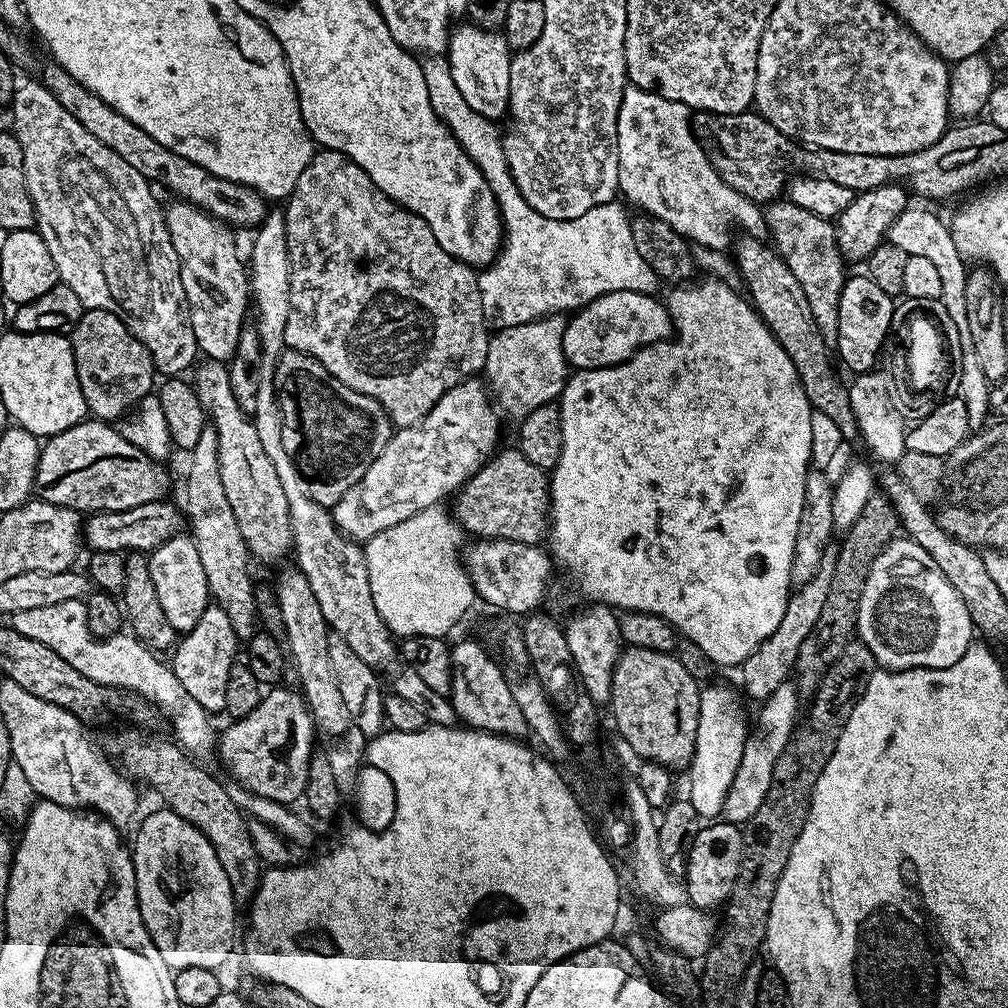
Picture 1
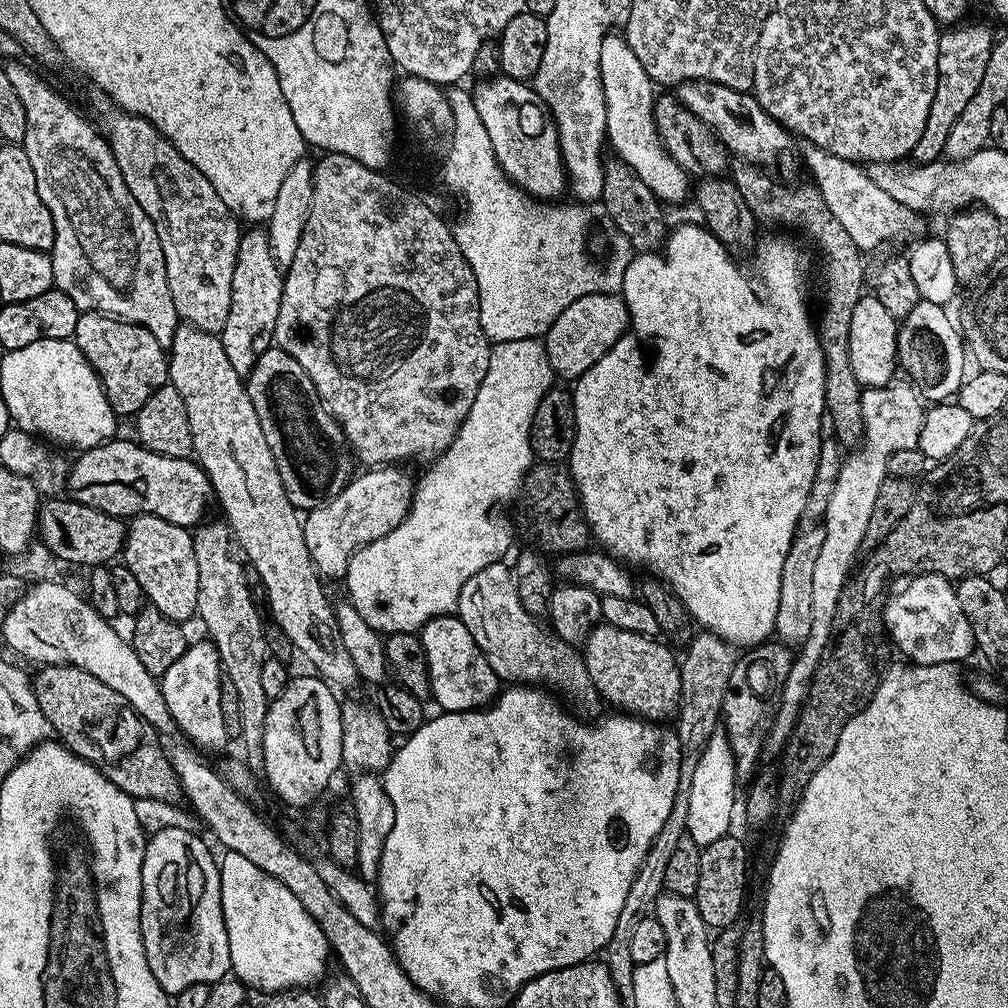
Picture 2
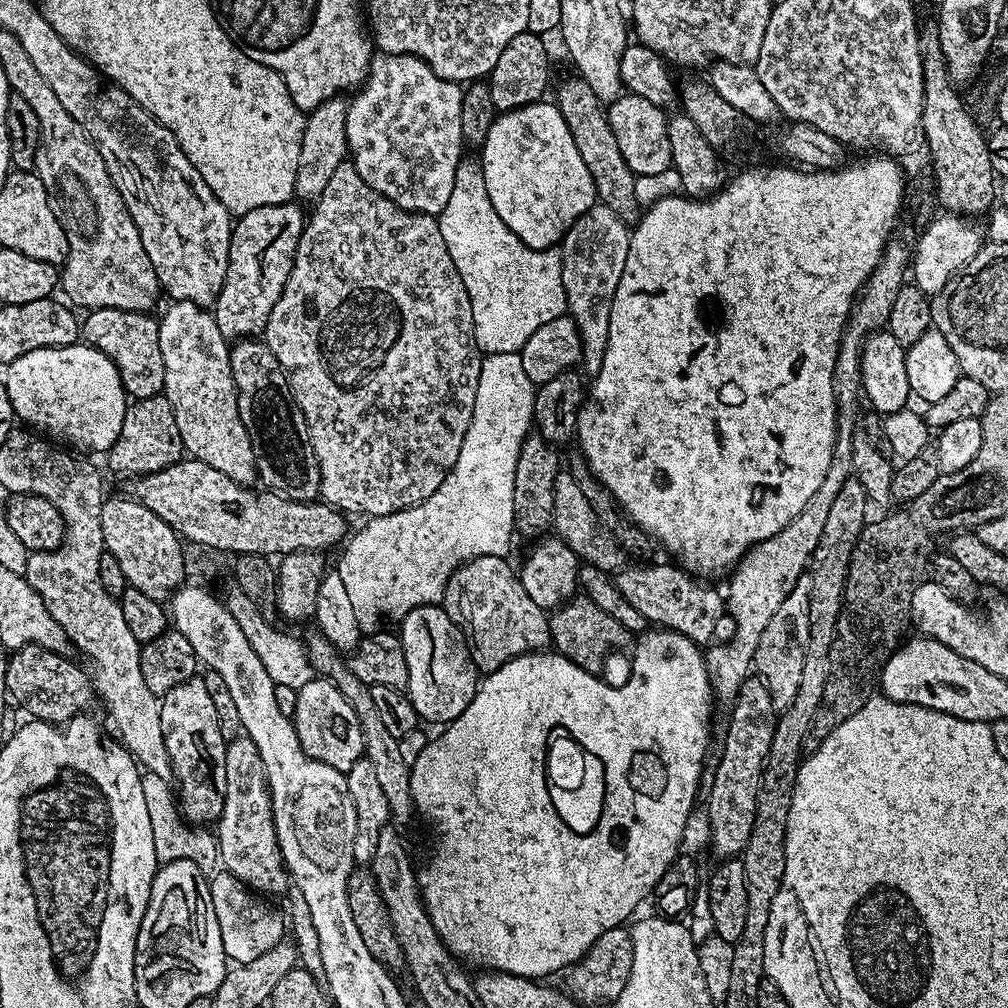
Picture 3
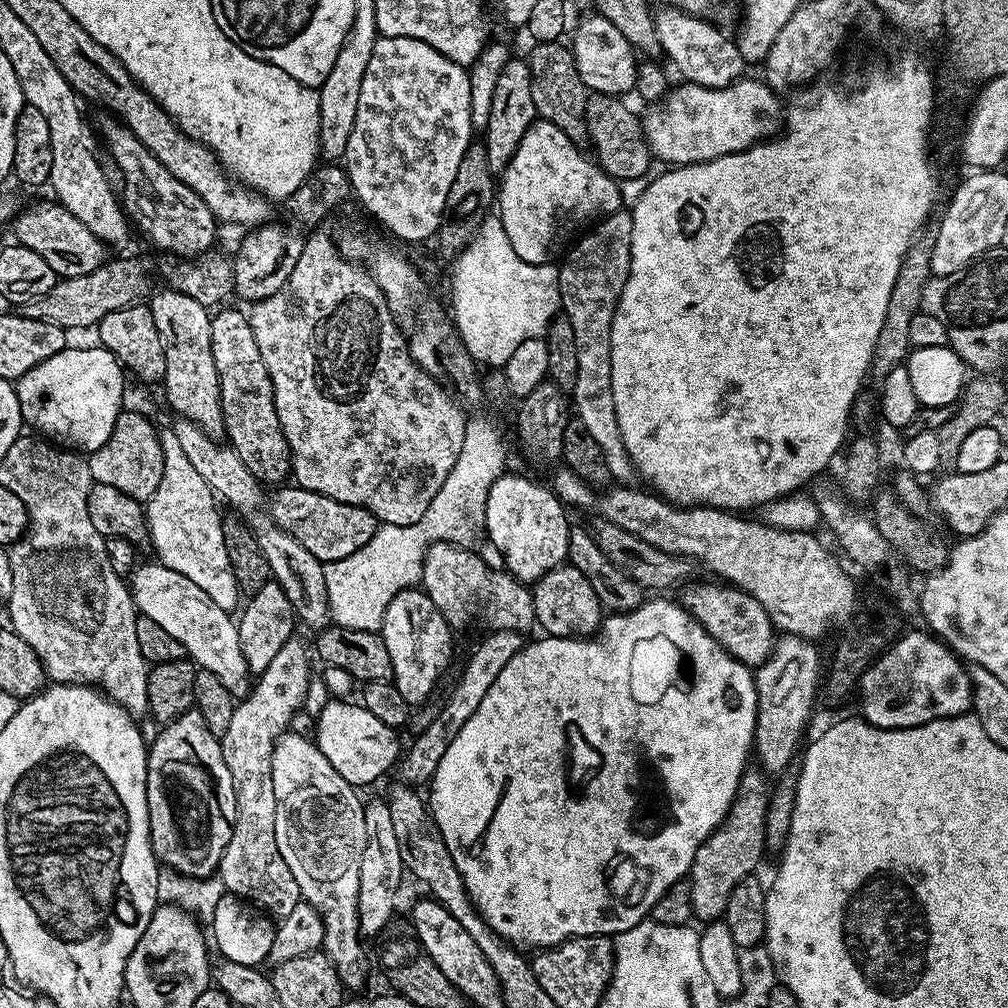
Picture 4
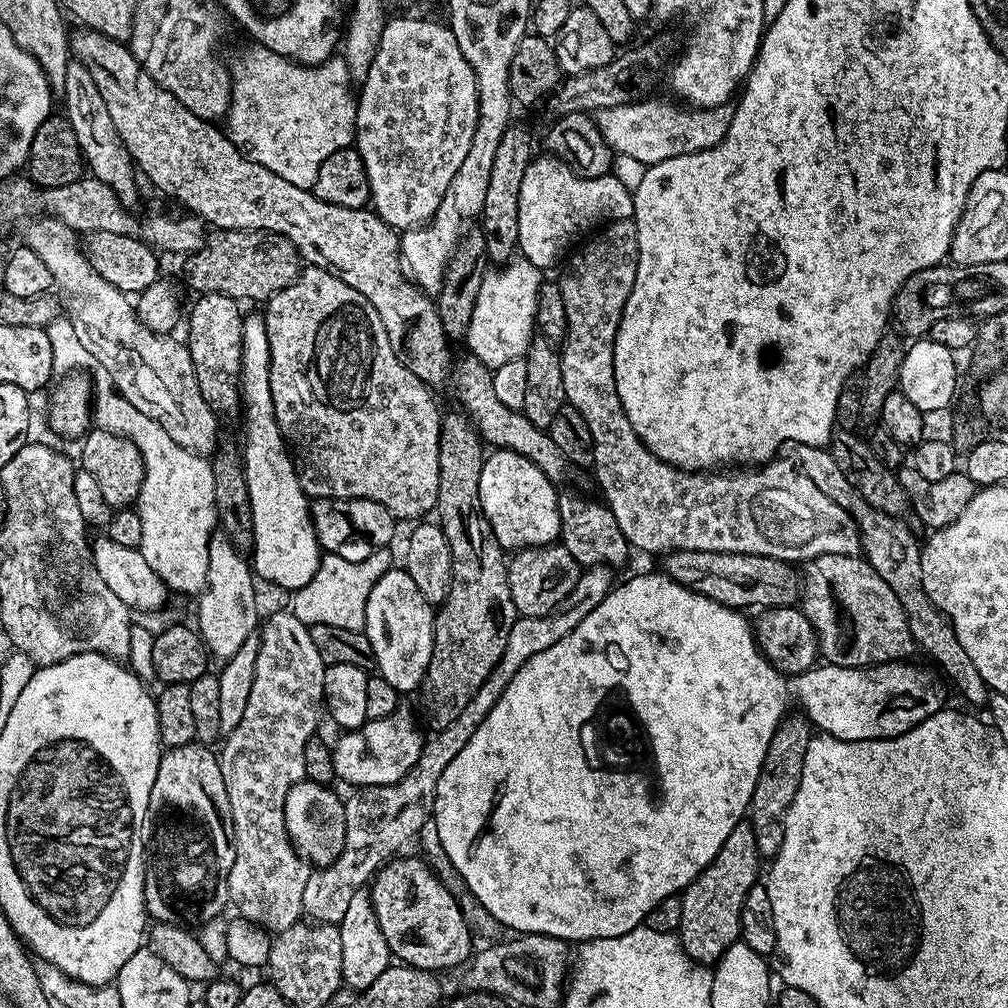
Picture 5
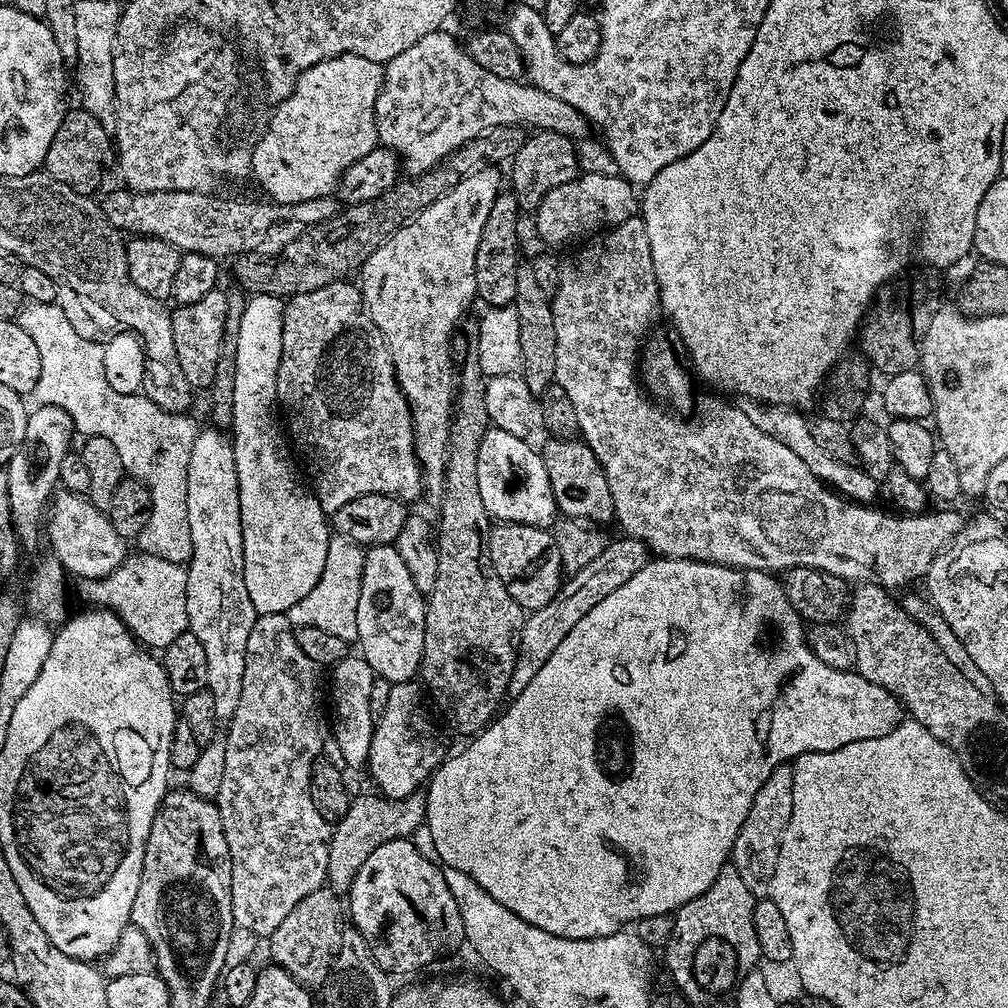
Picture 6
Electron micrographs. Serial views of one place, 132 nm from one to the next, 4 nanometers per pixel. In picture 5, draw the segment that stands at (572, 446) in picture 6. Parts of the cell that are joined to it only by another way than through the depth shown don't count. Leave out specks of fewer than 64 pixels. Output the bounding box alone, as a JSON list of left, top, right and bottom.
[558,492,630,570]

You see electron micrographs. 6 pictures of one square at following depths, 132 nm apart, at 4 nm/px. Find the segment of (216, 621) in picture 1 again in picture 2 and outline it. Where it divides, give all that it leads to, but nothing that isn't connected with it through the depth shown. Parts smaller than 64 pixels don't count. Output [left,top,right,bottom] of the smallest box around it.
[159,638,230,752]

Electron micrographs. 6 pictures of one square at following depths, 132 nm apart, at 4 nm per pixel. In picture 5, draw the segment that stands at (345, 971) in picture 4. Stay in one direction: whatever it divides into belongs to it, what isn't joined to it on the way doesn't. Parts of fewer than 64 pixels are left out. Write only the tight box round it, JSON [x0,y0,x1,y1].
[284,778,346,866]

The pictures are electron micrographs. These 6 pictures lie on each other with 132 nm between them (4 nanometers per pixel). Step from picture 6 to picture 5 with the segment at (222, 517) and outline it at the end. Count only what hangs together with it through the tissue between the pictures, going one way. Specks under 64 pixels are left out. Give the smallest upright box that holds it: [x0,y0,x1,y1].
[195,535,257,661]

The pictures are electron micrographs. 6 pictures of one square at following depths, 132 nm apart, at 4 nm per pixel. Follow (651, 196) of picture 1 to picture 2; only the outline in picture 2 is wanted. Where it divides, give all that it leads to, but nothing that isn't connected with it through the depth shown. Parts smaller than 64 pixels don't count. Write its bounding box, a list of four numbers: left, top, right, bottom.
[600,34,690,205]

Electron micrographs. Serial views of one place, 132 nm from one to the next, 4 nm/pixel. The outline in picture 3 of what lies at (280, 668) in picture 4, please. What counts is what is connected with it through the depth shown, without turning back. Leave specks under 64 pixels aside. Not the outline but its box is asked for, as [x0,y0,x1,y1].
[218,734,290,897]

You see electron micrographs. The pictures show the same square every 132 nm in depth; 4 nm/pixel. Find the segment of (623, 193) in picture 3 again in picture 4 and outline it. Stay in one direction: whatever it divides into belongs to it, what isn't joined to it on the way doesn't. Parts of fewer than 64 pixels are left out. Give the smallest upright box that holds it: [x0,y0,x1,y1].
[526,42,590,146]

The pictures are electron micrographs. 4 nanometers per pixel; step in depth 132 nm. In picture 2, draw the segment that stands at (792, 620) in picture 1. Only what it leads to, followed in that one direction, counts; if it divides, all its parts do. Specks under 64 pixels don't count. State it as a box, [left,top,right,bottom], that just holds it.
[722,642,794,782]

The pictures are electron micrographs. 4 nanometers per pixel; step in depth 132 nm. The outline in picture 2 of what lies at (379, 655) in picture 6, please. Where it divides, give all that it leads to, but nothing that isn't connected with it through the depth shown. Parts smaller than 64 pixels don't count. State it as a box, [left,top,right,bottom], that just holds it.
[418,615,502,712]

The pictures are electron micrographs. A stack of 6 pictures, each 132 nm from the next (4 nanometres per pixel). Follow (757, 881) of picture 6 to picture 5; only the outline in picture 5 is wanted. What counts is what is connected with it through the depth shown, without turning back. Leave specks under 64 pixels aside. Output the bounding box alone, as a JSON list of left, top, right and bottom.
[746,715,814,858]

